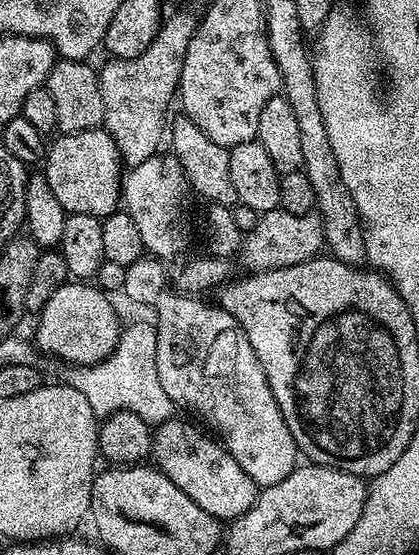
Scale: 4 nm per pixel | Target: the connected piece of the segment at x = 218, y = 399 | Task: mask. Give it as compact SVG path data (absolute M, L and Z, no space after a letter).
M146 255L126 266L122 292L135 303L151 305L157 315L155 363L163 391L174 406L195 411L219 432L225 449L260 488L283 481L298 466L299 450L250 340L235 317L219 305L209 305L202 298L171 290L170 276L168 279L162 265L158 258Z

